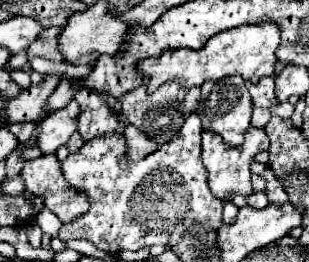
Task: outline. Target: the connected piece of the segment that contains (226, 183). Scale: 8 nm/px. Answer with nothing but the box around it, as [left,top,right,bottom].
[202,127,270,199]

